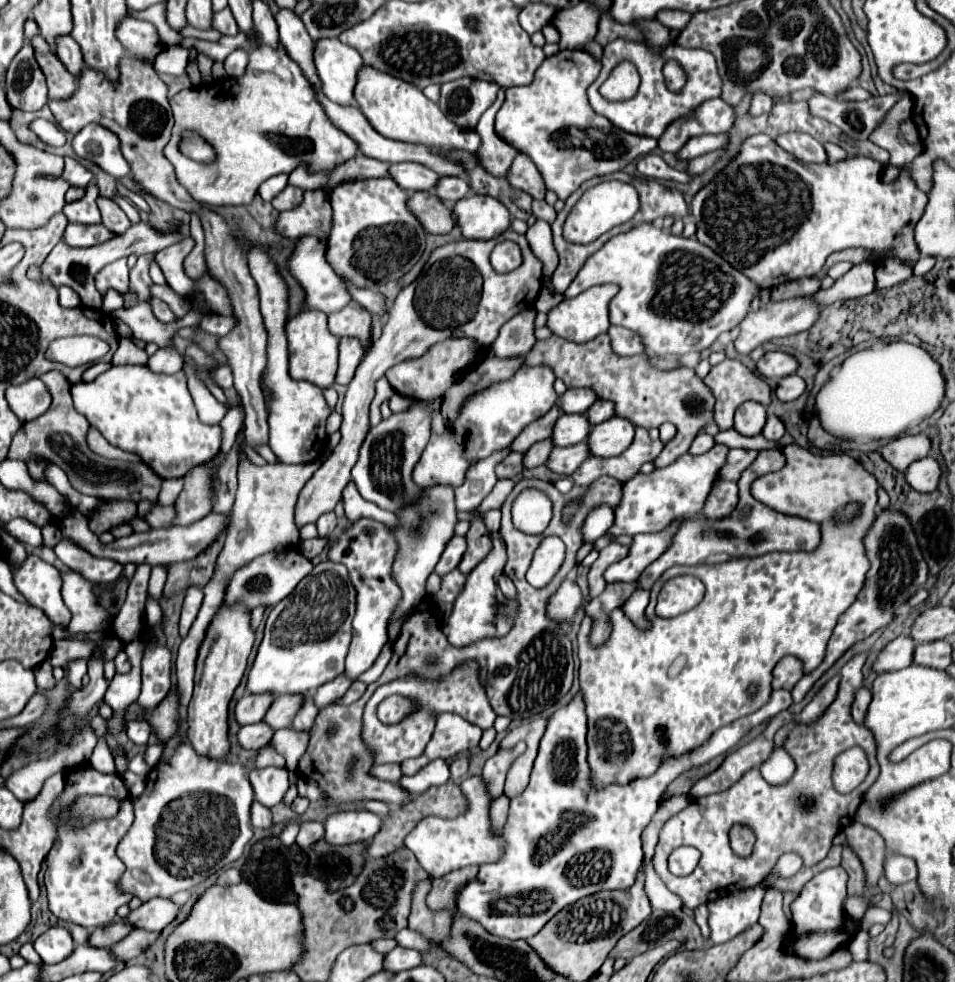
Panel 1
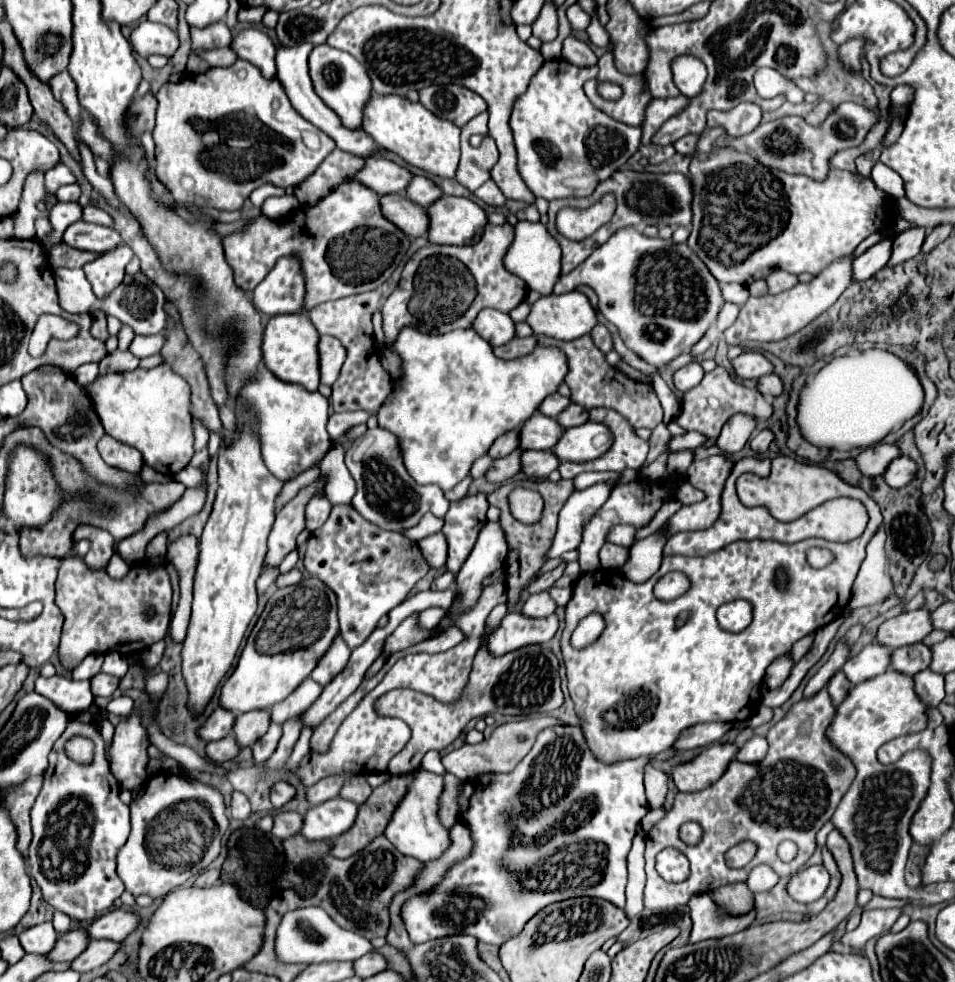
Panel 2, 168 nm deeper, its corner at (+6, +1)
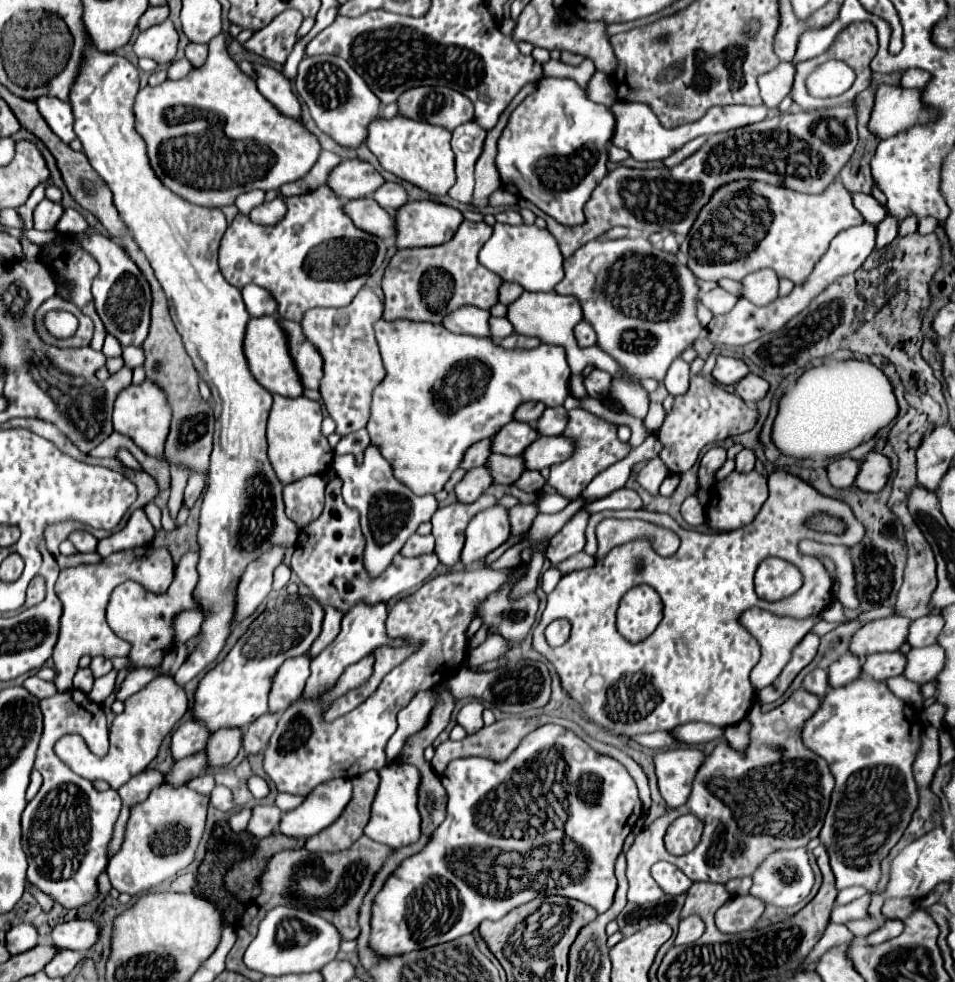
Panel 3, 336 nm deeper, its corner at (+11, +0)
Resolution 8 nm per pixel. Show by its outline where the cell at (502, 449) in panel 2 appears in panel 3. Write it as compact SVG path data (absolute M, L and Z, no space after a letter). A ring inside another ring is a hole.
M489 439L485 441L477 441L477 445L471 445L467 451L465 451L465 457L461 459L461 469L473 469L473 467L481 467L485 465L487 457L491 455L489 451Z

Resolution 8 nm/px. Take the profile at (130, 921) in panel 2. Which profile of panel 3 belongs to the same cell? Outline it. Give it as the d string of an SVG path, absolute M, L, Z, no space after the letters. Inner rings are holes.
M67 921L51 931L51 943L57 945L57 949L85 953L97 941L97 935L99 927L93 921Z

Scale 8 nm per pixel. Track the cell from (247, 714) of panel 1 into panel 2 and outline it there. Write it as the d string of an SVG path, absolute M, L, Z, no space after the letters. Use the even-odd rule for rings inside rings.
M216 708L214 714L206 720L206 724L200 728L198 734L202 736L202 740L212 742L212 740L220 740L220 738L228 736L232 726L234 726L234 714L222 710L222 708Z

